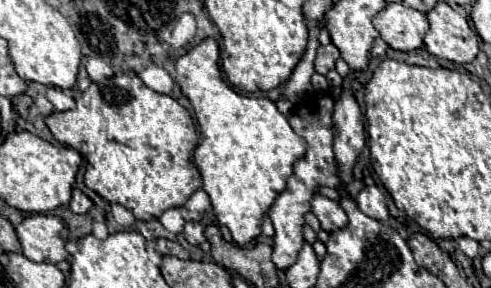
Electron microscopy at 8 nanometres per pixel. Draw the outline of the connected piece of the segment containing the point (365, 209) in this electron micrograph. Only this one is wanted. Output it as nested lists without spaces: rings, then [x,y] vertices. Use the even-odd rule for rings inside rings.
[[[363,186],[363,190],[357,196],[357,206],[363,214],[377,218],[379,222],[389,220],[389,210],[385,206],[385,196],[377,186]]]

